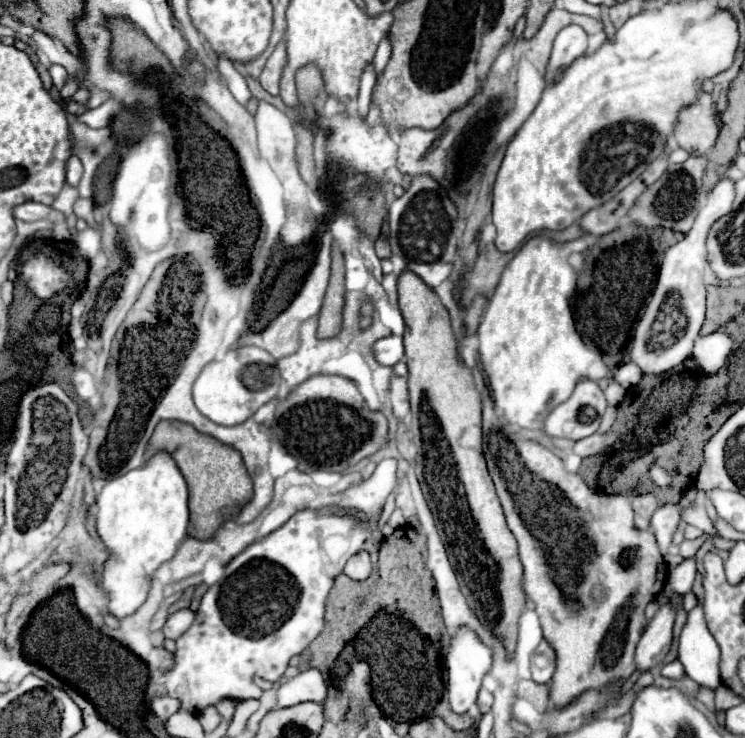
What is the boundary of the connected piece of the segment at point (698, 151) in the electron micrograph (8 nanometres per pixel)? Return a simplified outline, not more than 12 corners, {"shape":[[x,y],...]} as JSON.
{"shape":[[702,91],[680,111],[674,137],[690,155],[716,145],[714,101]]}

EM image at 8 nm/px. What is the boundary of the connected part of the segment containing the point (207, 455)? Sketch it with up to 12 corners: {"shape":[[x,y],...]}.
{"shape":[[160,421],[146,459],[168,451],[188,483],[188,535],[210,539],[250,501],[234,447]]}

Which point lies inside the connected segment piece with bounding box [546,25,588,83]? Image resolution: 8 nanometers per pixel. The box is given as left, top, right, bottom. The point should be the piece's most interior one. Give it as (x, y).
(571, 42)

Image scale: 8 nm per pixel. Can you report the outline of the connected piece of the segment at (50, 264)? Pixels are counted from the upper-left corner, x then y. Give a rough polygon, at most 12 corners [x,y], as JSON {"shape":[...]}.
{"shape":[[38,253],[18,280],[48,299],[66,285],[68,271]]}

